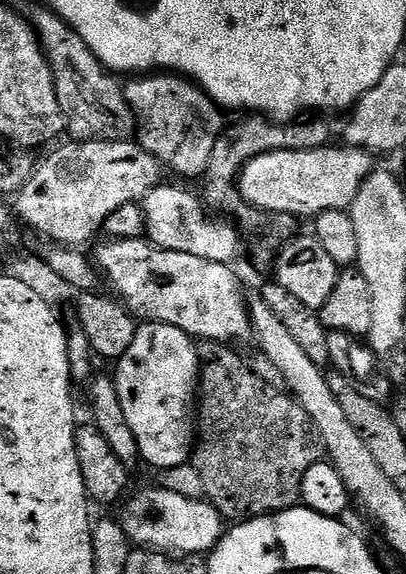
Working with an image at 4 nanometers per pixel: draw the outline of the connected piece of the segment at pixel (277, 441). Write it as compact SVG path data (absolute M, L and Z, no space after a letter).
M200 341L196 343L196 355L200 359L200 377L198 380L198 438L194 443L191 464L198 469L198 477L202 477L202 485L207 502L220 510L221 515L228 521L247 521L253 517L262 515L277 515L279 511L288 511L301 502L300 490L302 489L302 477L306 477L306 469L310 465L321 462L322 444L317 435L306 409L297 403L291 395L285 393L279 387L266 385L262 377L252 372L251 366L227 343L214 343L211 341Z

